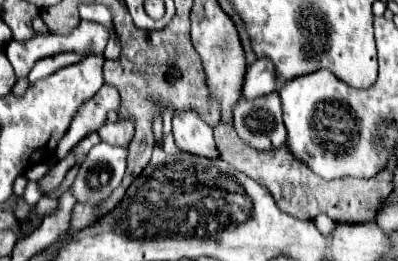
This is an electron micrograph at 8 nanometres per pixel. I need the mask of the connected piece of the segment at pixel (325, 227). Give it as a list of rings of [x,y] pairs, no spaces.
[[[318,215],[316,219],[314,219],[314,225],[316,225],[316,229],[322,233],[322,235],[330,235],[334,229],[336,229],[336,221],[334,219],[330,219],[328,215]]]

